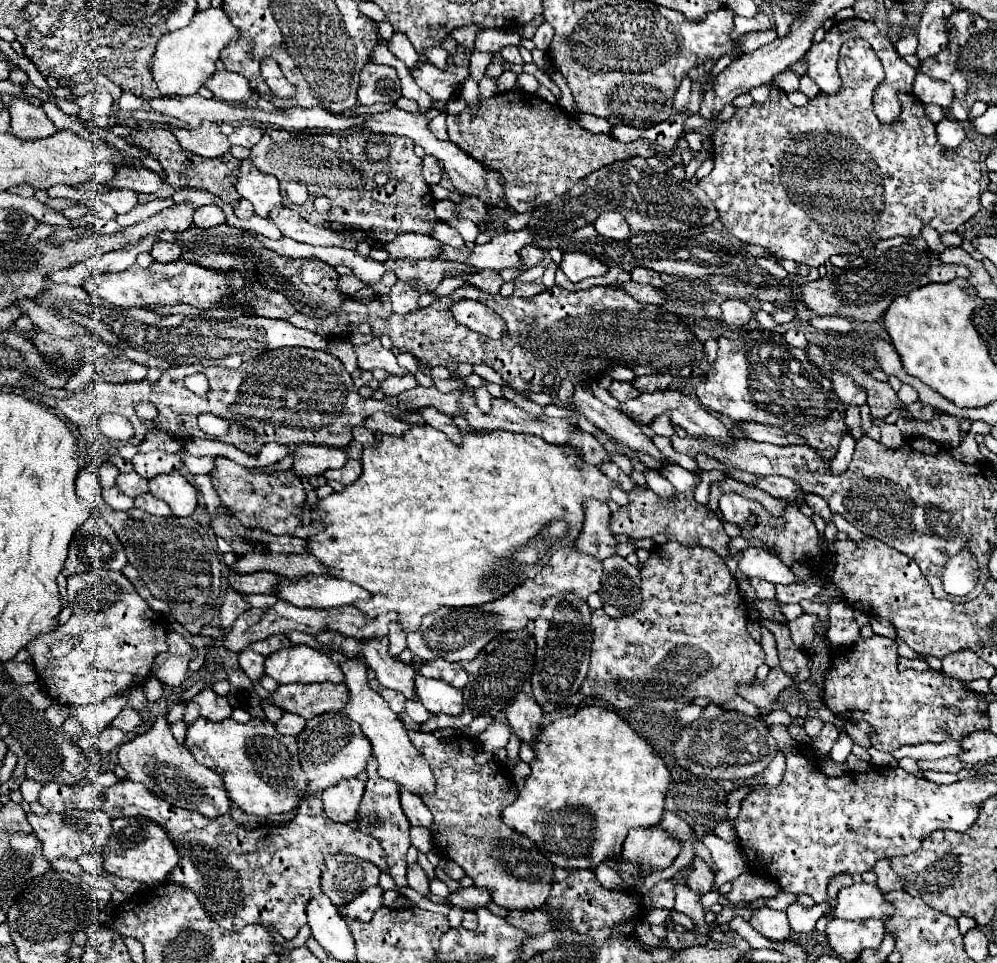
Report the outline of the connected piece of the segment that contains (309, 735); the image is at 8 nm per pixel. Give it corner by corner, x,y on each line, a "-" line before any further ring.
327,712
311,718
303,732
297,736
299,744
299,762
309,780
305,796
327,790
337,784
337,780
357,778
365,770
365,764
371,756
371,744
363,736
359,724
355,724
345,712

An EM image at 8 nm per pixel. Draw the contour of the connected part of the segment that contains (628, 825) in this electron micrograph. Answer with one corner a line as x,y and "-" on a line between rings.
585,706
573,716
557,718
539,732
531,776
517,800
507,806
501,816
507,826
529,836
555,866
565,870
593,868
609,860
611,854
621,852
631,828
651,828
661,822
665,812
663,802
671,782
673,774
669,766
625,718
601,706

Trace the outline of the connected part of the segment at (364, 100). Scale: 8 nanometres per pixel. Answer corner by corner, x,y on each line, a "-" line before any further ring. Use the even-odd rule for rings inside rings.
369,62
361,70
359,78
361,78
359,90
357,90
359,104
365,104
365,106
371,106
377,102
395,104
401,98
401,84
395,68
391,66
379,66

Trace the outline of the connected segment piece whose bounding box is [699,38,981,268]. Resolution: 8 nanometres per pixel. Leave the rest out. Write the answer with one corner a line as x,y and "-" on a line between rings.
855,38
855,40
847,40
841,46
839,74
843,78
843,88
835,96
819,94
807,106
797,108
789,102
787,94
781,88
771,86
771,94
769,94
767,102
763,102
763,104
753,102
747,108
737,108
733,118
725,120
717,126
717,130
711,134
715,168
711,170
709,176
699,180
699,188
703,188
707,192
707,196
713,200
723,226
729,228
733,232
733,236
737,236
739,240
743,240
747,244
759,244
763,248
769,248
779,258
787,258
787,260
795,260
795,262
819,268
833,254
859,254
861,250
871,248
875,242
885,240
885,238
895,238
895,236
917,238
921,234
923,226
931,226
939,234
955,232
961,224
965,224
969,218
973,218
981,208
981,204
979,204
979,196
981,196
981,152
979,152
977,144
973,140
965,138
963,144
959,144
957,148
941,146
937,142
937,136
935,136
935,124
929,122
929,118
923,114
923,104
915,96
903,96
901,98
903,114
901,114
901,120
897,124
881,124
873,114
873,92
875,92
877,84
883,80
885,72
883,72
883,66
881,66
879,58
873,52
873,48
867,44
867,40

